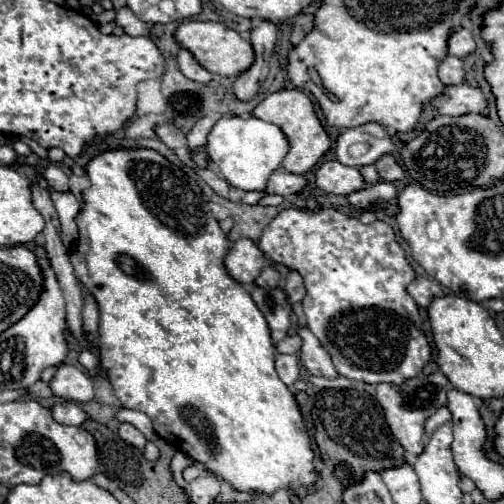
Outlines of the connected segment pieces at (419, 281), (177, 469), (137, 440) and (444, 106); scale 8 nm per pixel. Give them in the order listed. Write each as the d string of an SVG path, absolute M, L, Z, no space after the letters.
M416 277L410 285L408 285L408 293L410 297L422 305L422 307L428 307L430 299L436 297L436 295L444 295L444 289L438 281L434 279L426 279L426 277Z
M176 451L174 453L174 457L172 457L172 475L174 475L174 481L176 481L176 485L180 485L182 489L186 489L188 487L188 483L184 481L184 477L182 477L182 471L186 469L186 467L190 467L190 465L194 465L194 461L186 455L186 453L182 453L182 451Z
M122 423L120 429L118 429L118 435L120 435L126 443L134 445L136 449L144 449L144 445L146 445L146 437L144 437L136 427L132 427L130 423Z
M448 85L444 87L444 93L432 101L432 105L440 115L458 117L464 113L482 113L486 101L480 89L468 85Z

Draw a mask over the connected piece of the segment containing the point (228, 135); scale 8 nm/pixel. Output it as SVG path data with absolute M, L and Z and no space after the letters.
M220 117L208 133L206 153L232 187L242 191L262 191L272 171L280 167L288 153L288 141L274 123L256 117Z

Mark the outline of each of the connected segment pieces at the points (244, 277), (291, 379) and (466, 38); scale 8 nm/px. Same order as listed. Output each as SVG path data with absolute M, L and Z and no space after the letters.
M238 239L228 251L224 265L228 275L240 285L252 285L264 267L264 255L250 239Z
M276 355L276 373L288 387L292 387L300 377L298 355Z
M454 31L448 37L448 53L454 57L466 57L476 49L476 43L472 39L470 31Z

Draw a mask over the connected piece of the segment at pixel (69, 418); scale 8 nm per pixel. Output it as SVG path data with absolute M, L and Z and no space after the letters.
M60 401L60 403L54 403L50 407L52 411L52 417L54 421L62 423L62 425L82 425L86 421L86 413L72 401Z

